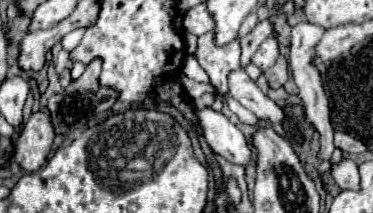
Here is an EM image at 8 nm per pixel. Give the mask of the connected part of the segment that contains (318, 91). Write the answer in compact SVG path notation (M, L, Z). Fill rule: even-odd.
M298 22L296 26L292 26L292 38L290 38L290 70L292 70L292 76L294 76L294 82L298 86L298 96L304 104L304 110L306 110L306 118L314 124L314 128L320 132L320 152L318 152L318 160L324 162L324 160L330 160L332 152L334 152L334 144L332 144L332 136L334 136L334 130L332 130L332 124L330 124L330 108L328 108L328 98L324 94L324 88L322 88L322 78L320 78L320 72L318 68L312 66L312 60L314 60L314 46L320 42L324 34L324 28L322 26L316 26L316 24L310 24L310 22Z

